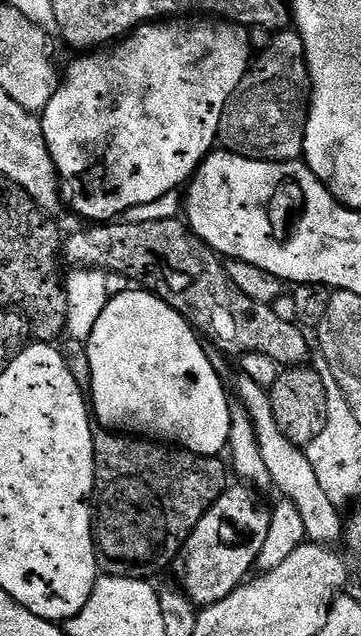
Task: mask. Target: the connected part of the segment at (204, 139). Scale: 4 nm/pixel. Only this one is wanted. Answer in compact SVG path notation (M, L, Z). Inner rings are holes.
M186 16L181 20L155 20L149 24L143 24L137 30L125 35L124 40L117 44L111 45L109 48L99 49L97 52L86 52L78 58L70 67L65 67L64 77L61 79L58 91L52 96L52 100L48 100L45 110L41 111L40 121L42 123L42 131L46 137L46 147L50 149L50 155L54 161L54 167L58 169L58 181L60 183L60 198L63 203L66 202L79 214L82 218L87 218L87 223L90 224L106 224L111 220L121 219L129 210L136 208L140 204L152 204L156 200L160 200L160 196L165 194L175 193L179 188L177 186L185 187L190 179L198 172L198 166L205 160L205 158L212 153L218 142L218 129L220 128L220 116L224 112L224 104L228 104L228 100L232 96L232 92L236 92L236 88L240 84L240 80L245 76L246 71L252 66L252 51L249 46L250 31L245 26L239 26L237 22L227 22L219 20L213 16Z

